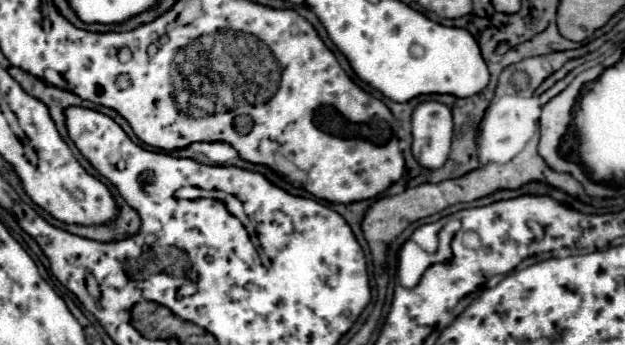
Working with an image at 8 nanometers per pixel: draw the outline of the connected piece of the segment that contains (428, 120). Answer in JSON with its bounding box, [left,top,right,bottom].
[413,102,453,168]

